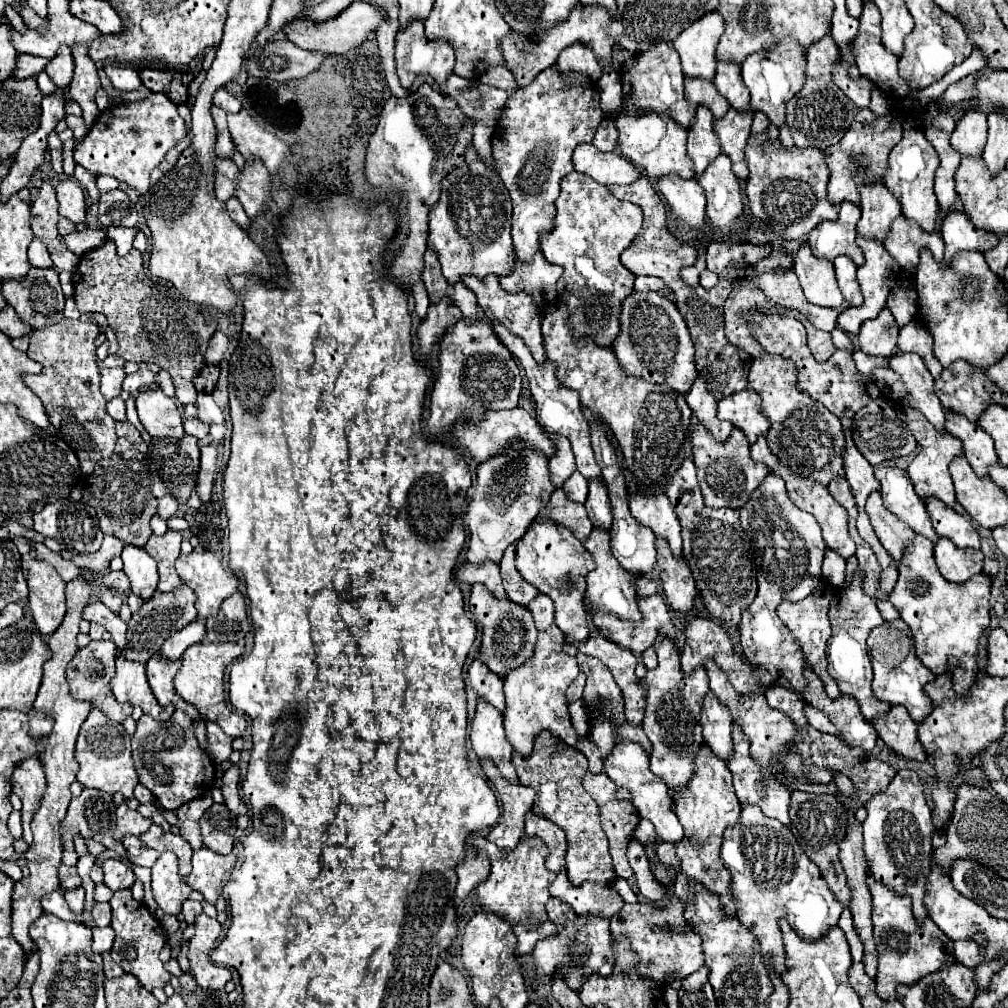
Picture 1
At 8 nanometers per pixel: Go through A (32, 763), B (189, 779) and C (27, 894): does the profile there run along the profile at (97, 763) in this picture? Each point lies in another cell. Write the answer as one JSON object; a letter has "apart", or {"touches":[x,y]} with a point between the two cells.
{"A":"apart","B":{"touches":[133,760]},"C":{"touches":[75,744]}}

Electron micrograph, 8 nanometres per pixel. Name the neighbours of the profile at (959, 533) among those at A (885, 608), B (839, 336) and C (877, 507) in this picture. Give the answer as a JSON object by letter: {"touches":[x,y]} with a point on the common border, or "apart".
{"A":"apart","B":"apart","C":"apart"}

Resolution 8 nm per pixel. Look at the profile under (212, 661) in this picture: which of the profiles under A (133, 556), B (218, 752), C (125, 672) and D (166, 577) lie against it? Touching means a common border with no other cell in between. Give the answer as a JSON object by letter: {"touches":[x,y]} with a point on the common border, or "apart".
{"A":"apart","B":{"touches":[220,727]},"C":"apart","D":"apart"}

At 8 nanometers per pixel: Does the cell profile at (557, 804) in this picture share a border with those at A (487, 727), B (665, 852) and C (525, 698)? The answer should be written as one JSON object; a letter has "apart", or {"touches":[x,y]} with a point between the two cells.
{"A":{"touches":[515,768]},"B":"apart","C":{"touches":[539,734]}}

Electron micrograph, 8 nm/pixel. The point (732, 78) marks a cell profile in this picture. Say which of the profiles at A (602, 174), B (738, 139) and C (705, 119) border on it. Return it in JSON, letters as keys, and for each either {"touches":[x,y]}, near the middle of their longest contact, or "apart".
{"A":"apart","B":{"touches":[738,111]},"C":"apart"}

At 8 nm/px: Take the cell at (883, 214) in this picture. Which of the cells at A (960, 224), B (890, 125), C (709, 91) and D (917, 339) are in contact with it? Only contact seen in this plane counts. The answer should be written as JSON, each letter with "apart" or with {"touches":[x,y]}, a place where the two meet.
{"A":"apart","B":{"touches":[866,185]},"C":"apart","D":"apart"}

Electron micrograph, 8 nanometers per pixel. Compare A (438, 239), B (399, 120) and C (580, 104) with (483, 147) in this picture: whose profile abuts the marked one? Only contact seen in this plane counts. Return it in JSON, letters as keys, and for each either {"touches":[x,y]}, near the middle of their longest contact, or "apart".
{"A":{"touches":[478,156]},"B":{"touches":[473,132]},"C":{"touches":[491,144]}}

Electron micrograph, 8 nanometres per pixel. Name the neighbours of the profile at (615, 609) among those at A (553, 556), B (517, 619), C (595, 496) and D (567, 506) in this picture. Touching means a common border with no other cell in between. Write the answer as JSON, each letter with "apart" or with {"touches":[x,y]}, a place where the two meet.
{"A":{"touches":[586,575]},"B":"apart","C":{"touches":[601,529]},"D":{"touches":[588,535]}}

